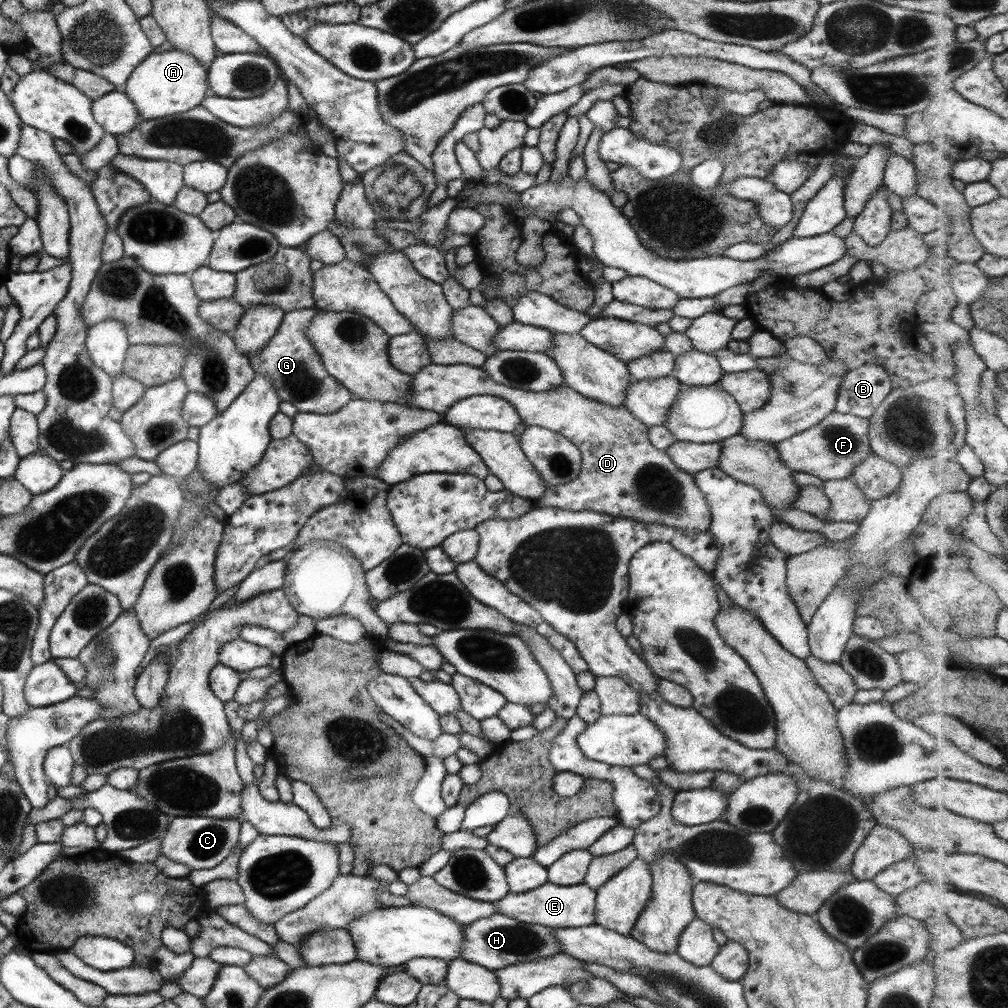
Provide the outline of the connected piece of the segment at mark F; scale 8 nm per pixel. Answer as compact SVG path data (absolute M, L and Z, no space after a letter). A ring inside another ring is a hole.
M831 412L812 428L782 440L777 444L776 452L780 462L789 470L806 472L822 481L847 479L853 468L871 454L868 446L868 420L851 414Z

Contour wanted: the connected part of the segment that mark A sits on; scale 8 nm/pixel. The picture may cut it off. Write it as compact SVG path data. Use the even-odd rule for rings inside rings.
M171 49L159 54L150 53L133 69L121 91L135 106L141 120L163 118L185 112L208 96L207 70L199 60L185 52Z

